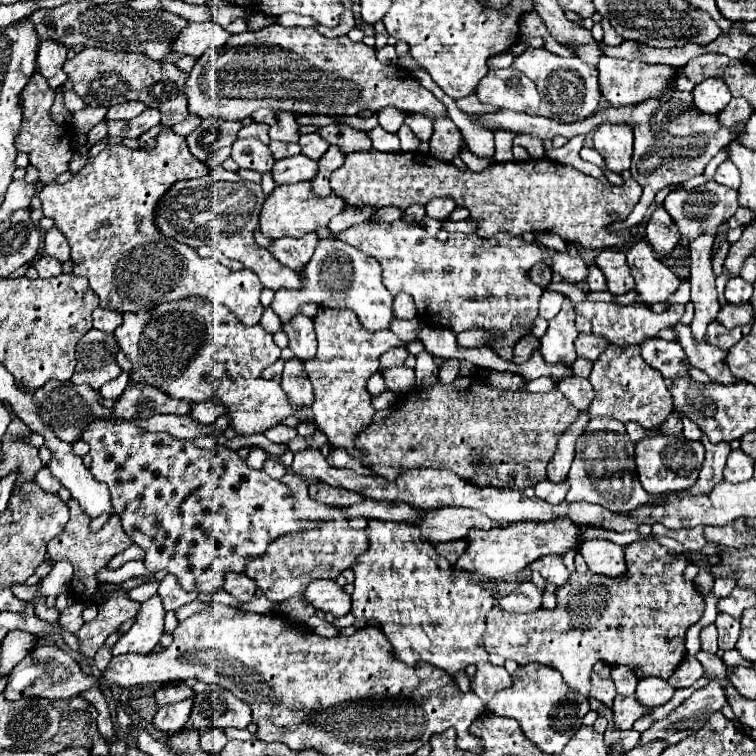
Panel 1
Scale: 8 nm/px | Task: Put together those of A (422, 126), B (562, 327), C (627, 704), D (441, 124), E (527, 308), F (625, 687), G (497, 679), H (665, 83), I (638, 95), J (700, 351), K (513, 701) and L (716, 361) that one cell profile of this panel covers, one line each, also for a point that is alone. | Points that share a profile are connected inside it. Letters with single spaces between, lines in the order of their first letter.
A
B
C
D
E
F
G
H I
J L
K

